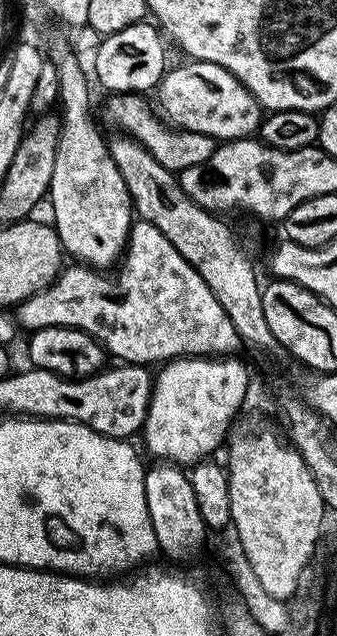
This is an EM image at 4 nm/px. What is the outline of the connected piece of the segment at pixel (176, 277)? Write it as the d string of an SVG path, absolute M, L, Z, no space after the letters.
M138 219L130 226L130 238L126 240L126 252L120 264L113 270L103 271L81 263L70 263L59 273L57 281L34 293L16 306L16 321L26 331L44 327L72 327L92 335L101 343L111 358L131 365L153 366L153 361L165 363L176 357L225 357L237 354L240 338L232 319L224 315L224 307L212 295L208 283L200 279L196 267L168 243L160 227Z

